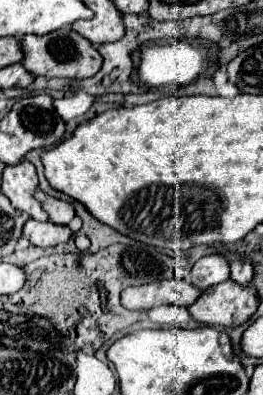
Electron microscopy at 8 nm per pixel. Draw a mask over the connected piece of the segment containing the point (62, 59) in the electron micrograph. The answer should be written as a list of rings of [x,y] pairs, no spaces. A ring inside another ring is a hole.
[[[62,27],[54,33],[46,33],[42,37],[24,35],[20,39],[20,47],[24,53],[22,65],[34,77],[44,75],[44,77],[64,77],[64,79],[86,79],[86,77],[96,75],[98,69],[102,67],[100,53],[82,35],[72,33],[70,27]]]

